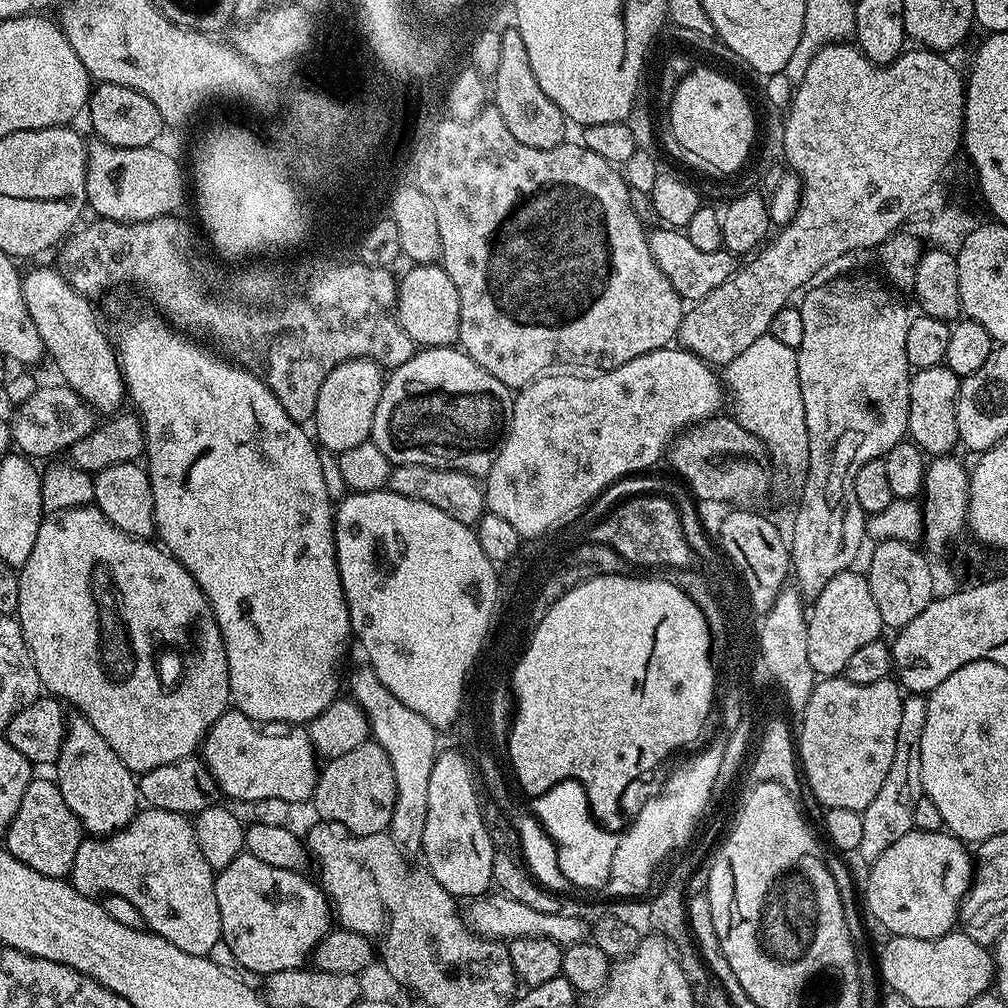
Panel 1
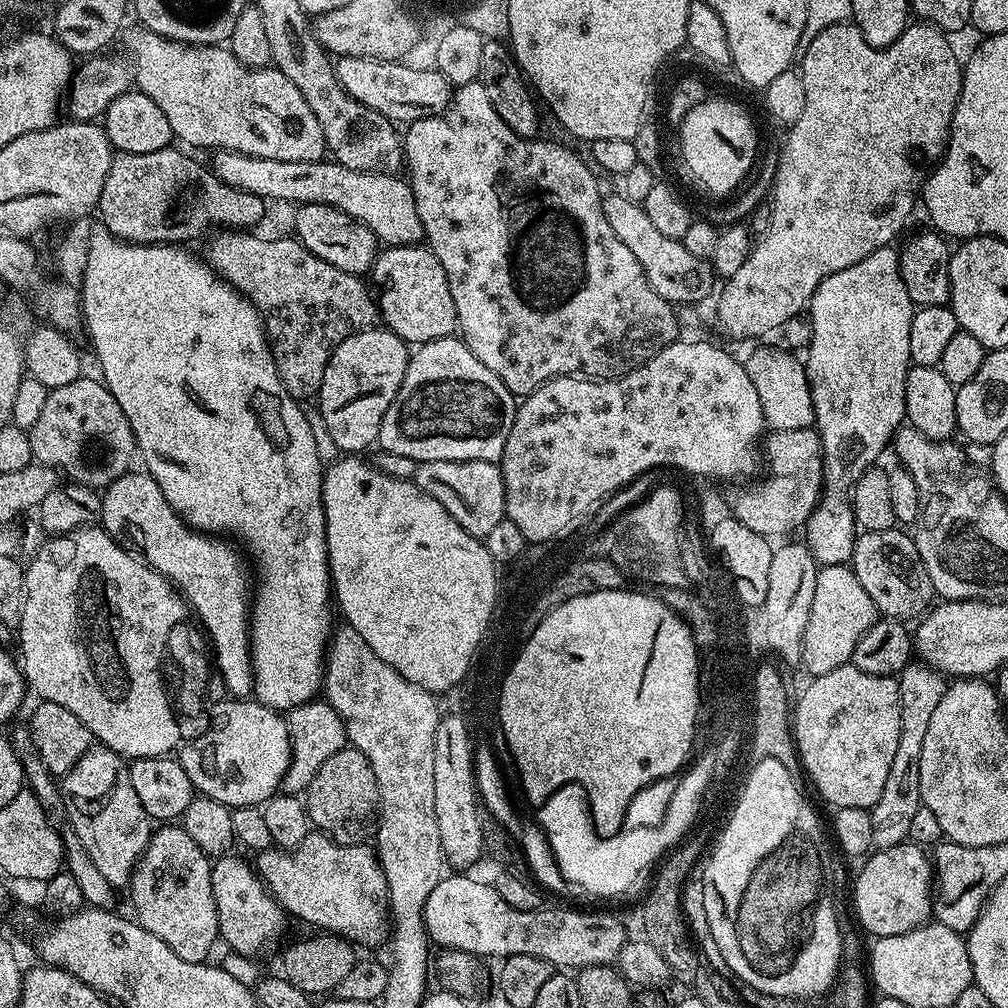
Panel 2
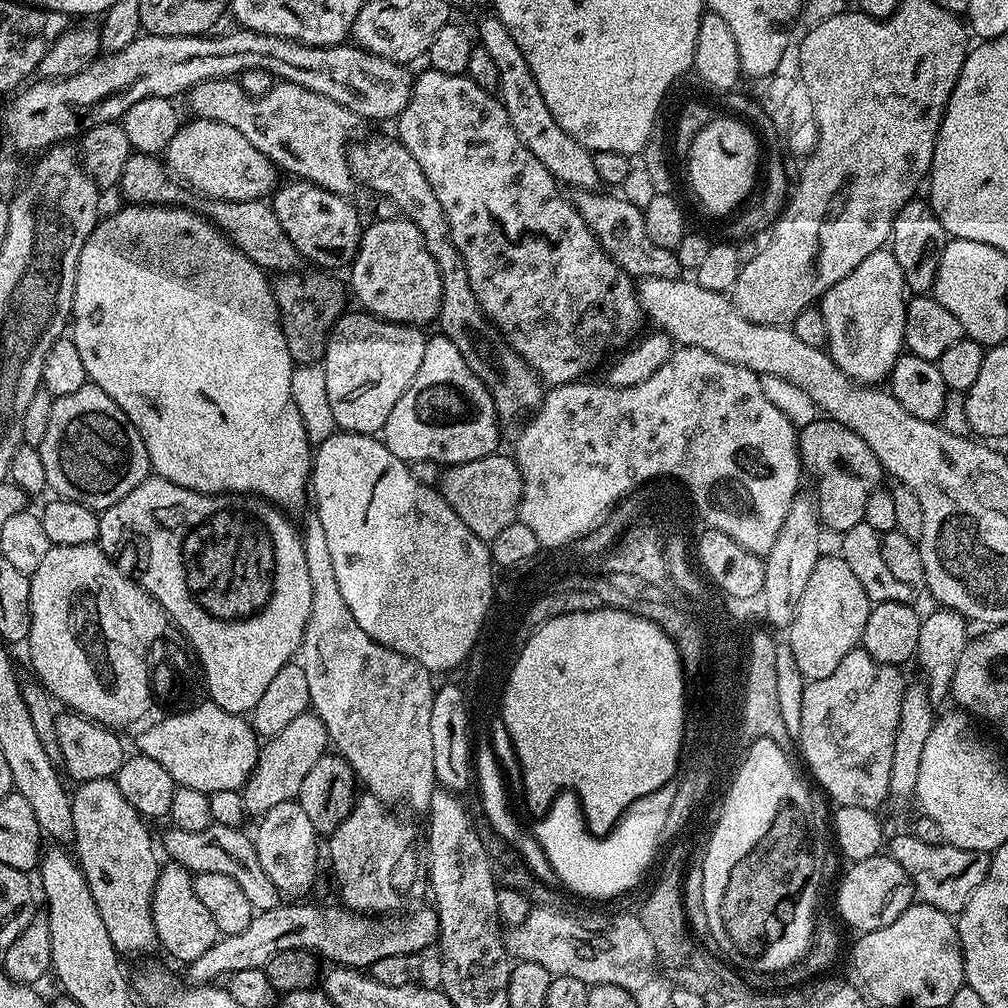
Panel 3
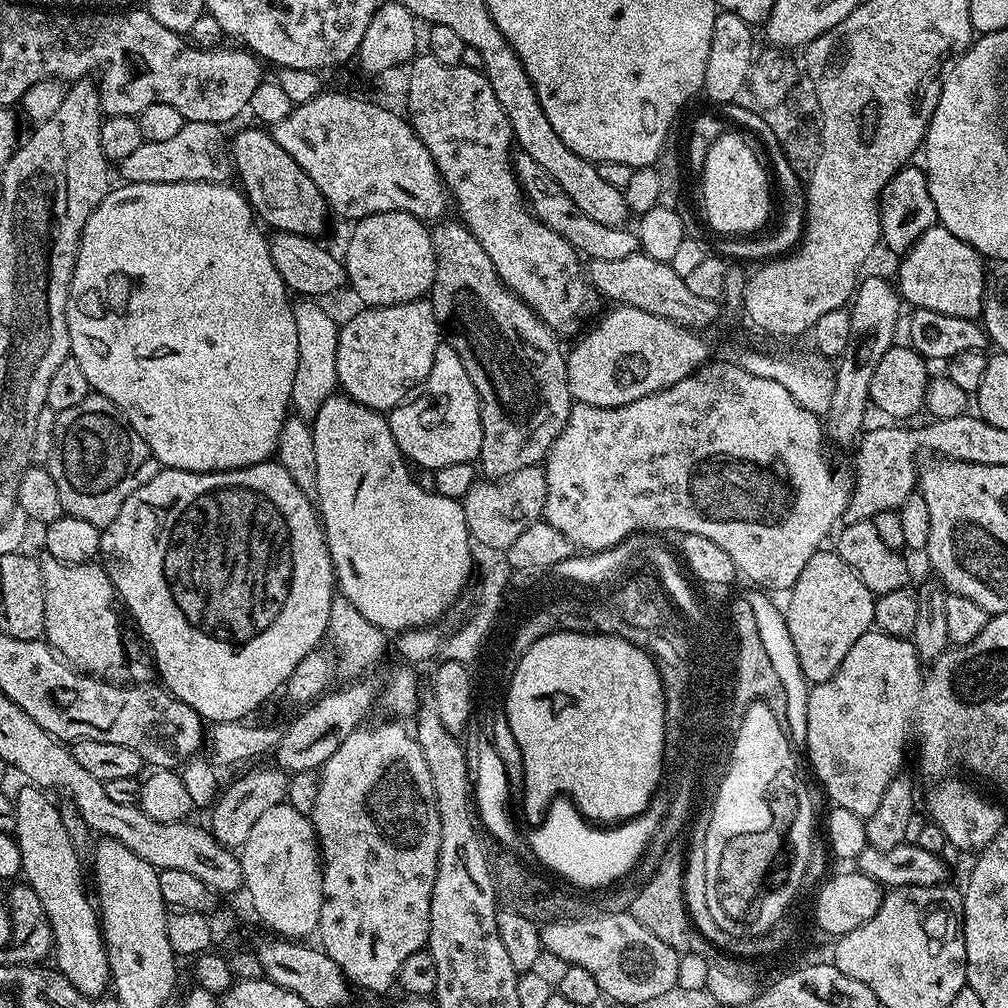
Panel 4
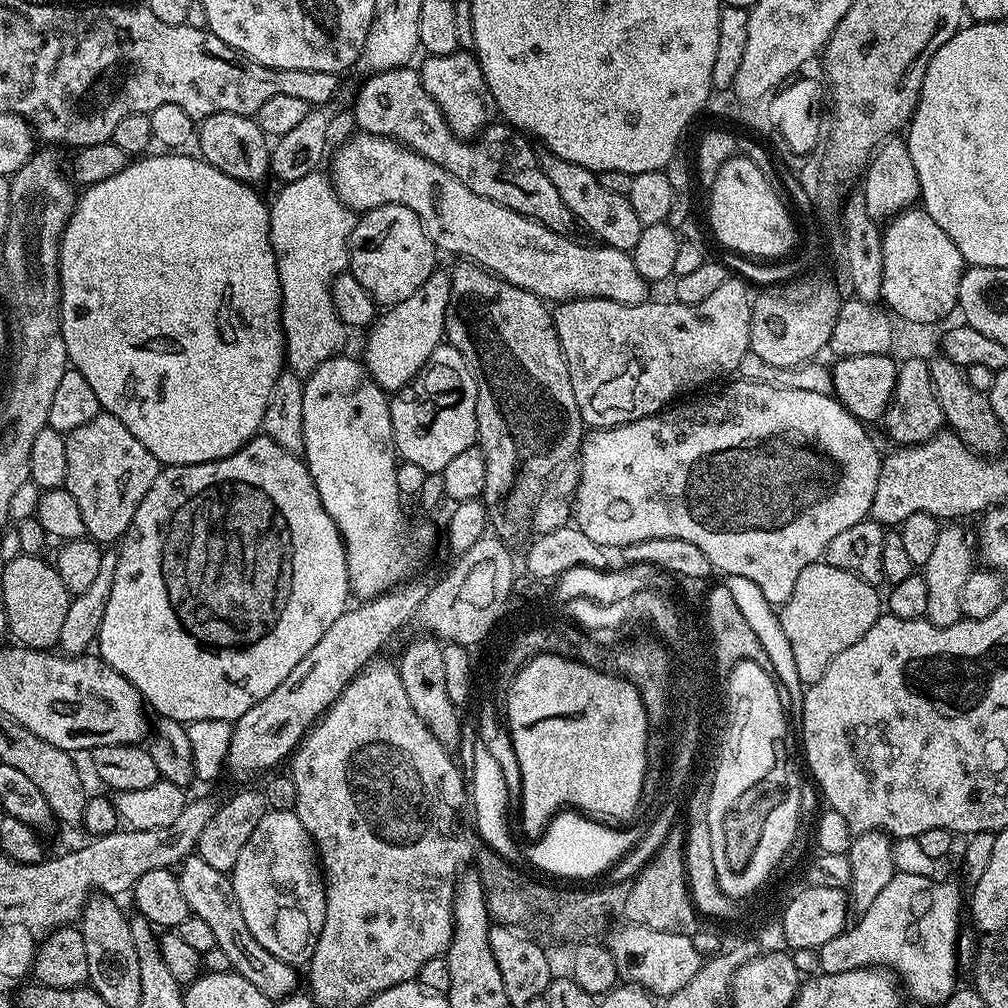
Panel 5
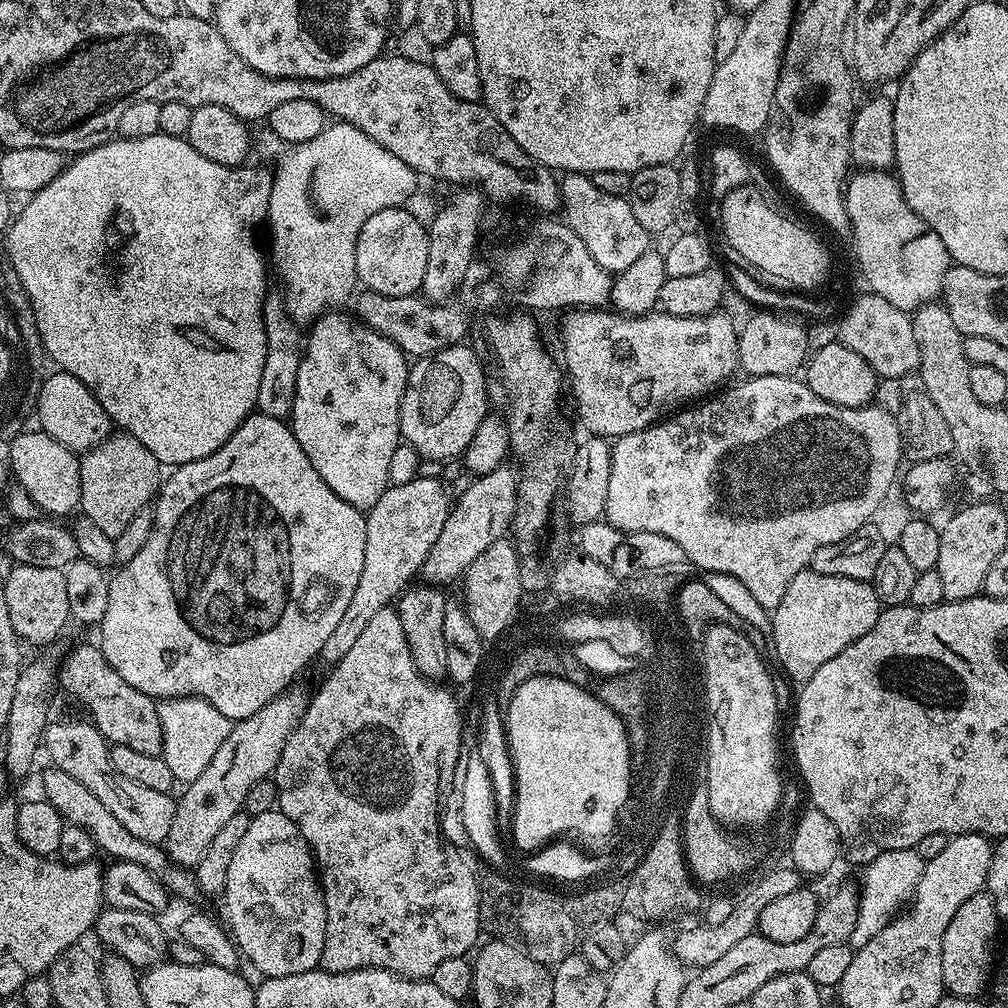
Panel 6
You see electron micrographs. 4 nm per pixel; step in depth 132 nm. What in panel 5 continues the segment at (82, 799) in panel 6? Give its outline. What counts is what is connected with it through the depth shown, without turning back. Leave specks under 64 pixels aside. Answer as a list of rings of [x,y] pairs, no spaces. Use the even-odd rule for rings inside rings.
[[[193,854],[180,861],[176,877],[178,886],[182,886],[182,894],[186,897],[189,913],[202,918],[202,922],[210,926],[216,946],[220,947],[230,960],[231,971],[246,978],[246,982],[258,986],[258,990],[262,990],[262,994],[266,994],[274,1002],[279,1002],[297,991],[297,969],[282,962],[282,958],[274,958],[274,954],[270,954],[270,950],[266,950],[266,946],[259,944],[258,938],[250,934],[250,926],[246,926],[242,910],[238,910],[238,898],[234,898],[234,886],[229,873],[214,870],[214,866],[209,866],[202,862],[200,856]]]

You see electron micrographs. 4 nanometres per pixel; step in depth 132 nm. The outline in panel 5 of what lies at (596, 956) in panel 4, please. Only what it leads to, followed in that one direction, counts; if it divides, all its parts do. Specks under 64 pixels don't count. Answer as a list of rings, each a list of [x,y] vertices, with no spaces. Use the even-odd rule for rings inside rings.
[[[624,926],[620,929],[621,932],[611,933],[613,936],[612,940],[610,939],[610,947],[621,981],[643,988],[653,997],[667,998],[682,990],[682,986],[686,986],[686,982],[690,982],[690,978],[698,974],[702,955],[695,949],[691,936],[639,926]]]

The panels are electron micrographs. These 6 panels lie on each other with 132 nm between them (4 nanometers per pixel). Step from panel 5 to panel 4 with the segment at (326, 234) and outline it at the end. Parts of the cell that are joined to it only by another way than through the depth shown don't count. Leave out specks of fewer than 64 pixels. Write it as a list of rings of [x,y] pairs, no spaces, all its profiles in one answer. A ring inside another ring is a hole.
[[[300,298],[292,305],[294,322],[298,326],[298,370],[294,370],[290,408],[307,422],[315,418],[318,410],[322,410],[322,402],[333,396],[338,388],[336,366],[340,324],[320,304],[323,303],[312,298]]]

